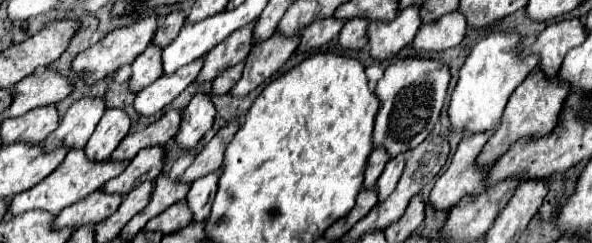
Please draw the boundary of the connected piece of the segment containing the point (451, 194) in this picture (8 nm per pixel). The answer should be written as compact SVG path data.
M476 133L476 137L464 137L460 141L450 167L436 181L430 193L430 203L436 209L448 209L466 195L484 193L480 177L484 177L488 169L480 169L480 165L476 165L476 157L480 155L480 149L486 145L490 135L492 133Z

